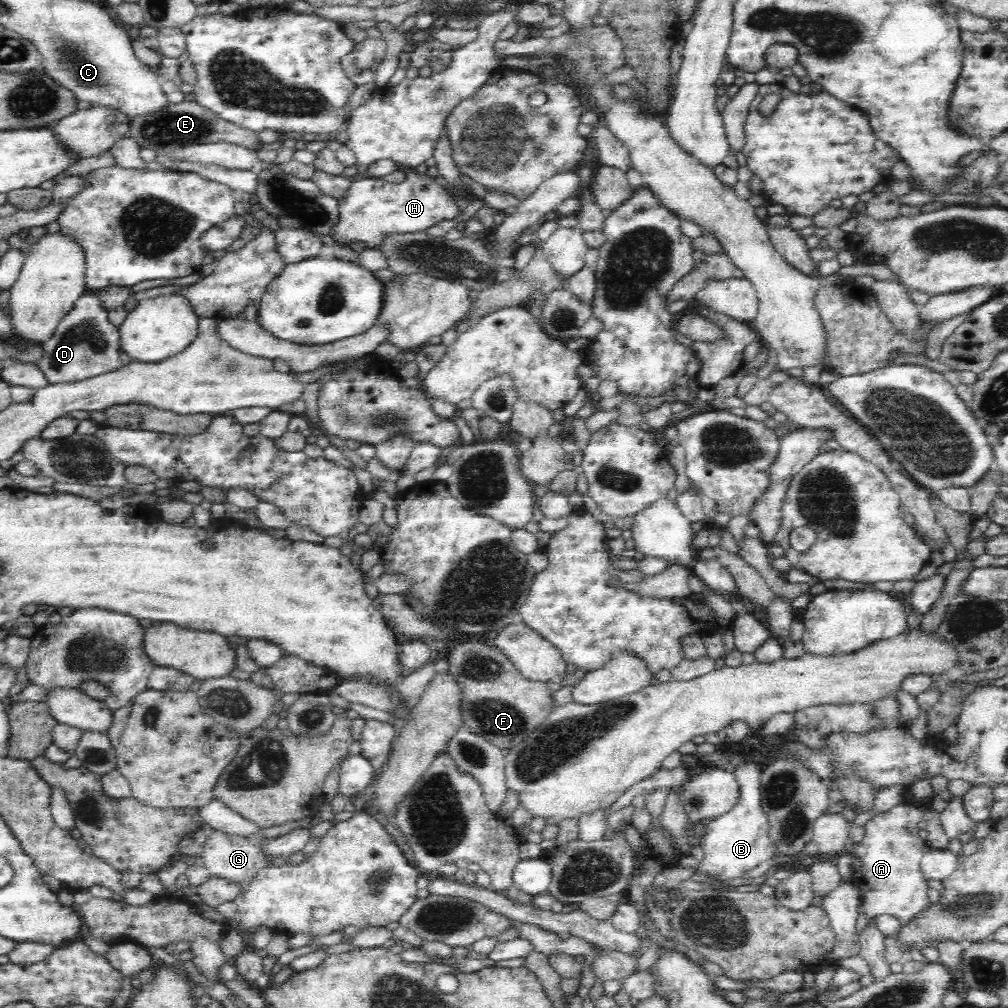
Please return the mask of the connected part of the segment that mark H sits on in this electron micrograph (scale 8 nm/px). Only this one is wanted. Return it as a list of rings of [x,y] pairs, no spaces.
[[[402,168],[402,173],[406,180],[400,184],[384,184],[373,177],[352,182],[346,196],[339,200],[338,226],[334,226],[331,237],[342,246],[360,241],[367,248],[376,249],[391,233],[423,232],[444,220],[457,217],[456,201],[444,185],[415,169]]]

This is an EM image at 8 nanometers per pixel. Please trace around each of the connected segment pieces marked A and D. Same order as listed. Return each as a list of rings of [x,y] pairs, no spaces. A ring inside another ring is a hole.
[[[915,798],[907,804],[901,802],[885,813],[877,814],[864,826],[865,837],[860,844],[857,844],[852,854],[851,867],[854,873],[851,880],[861,890],[860,912],[863,912],[864,916],[869,919],[874,919],[880,914],[890,914],[890,916],[896,916],[901,924],[906,924],[930,903],[926,893],[928,892],[928,881],[924,878],[921,860],[932,849],[924,839],[920,838],[918,827],[916,827],[923,819],[922,808],[930,809],[928,806],[921,805],[921,800]]]
[[[89,292],[74,302],[70,312],[58,322],[52,336],[45,340],[44,352],[37,366],[50,384],[82,381],[128,366],[134,361],[122,350],[120,331],[108,318],[98,295]]]

